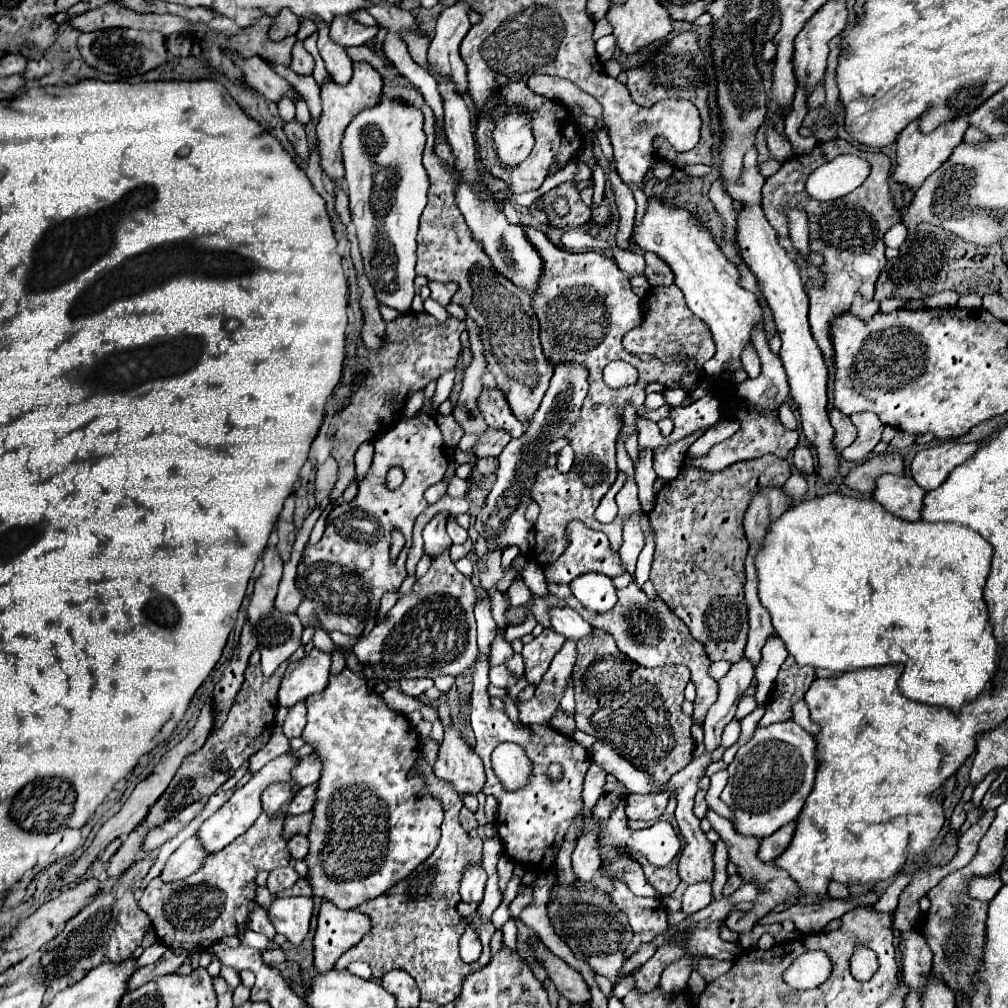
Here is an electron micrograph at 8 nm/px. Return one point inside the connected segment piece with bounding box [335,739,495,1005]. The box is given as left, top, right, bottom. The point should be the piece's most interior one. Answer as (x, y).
(416, 926)

